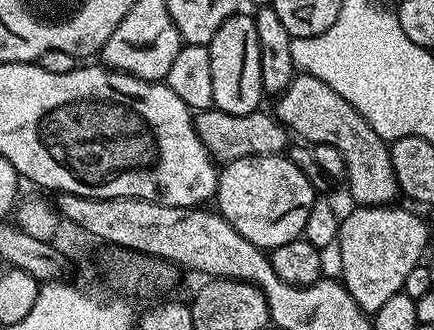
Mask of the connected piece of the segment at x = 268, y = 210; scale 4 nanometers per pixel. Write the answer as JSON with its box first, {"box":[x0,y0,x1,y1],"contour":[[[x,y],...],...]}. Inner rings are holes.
{"box":[215,153,315,252],"contour":[[[284,153],[239,157],[226,161],[217,175],[215,202],[217,201],[216,209],[221,217],[230,222],[235,232],[239,232],[239,236],[266,252],[272,252],[276,246],[282,246],[304,235],[307,216],[315,201],[313,186],[309,183],[308,176],[291,159],[285,157]]]}

